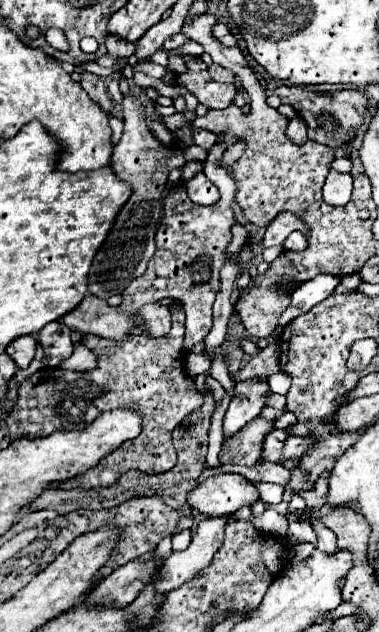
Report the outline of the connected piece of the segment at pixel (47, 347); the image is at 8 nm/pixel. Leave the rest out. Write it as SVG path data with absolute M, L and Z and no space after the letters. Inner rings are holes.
M52 321L48 323L40 335L38 341L44 347L44 367L58 367L64 359L68 359L72 355L72 341L70 341L70 329L66 329L66 325L62 325L60 321Z

